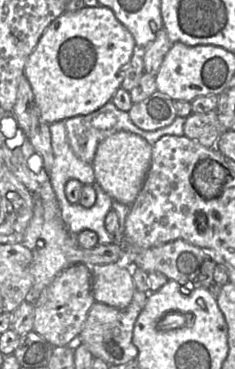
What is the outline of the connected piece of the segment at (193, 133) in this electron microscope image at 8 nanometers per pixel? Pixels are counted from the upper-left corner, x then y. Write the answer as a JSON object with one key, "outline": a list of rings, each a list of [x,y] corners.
{"outline":[[[216,110],[207,113],[191,113],[183,126],[184,136],[211,148],[219,138],[219,122]]]}

